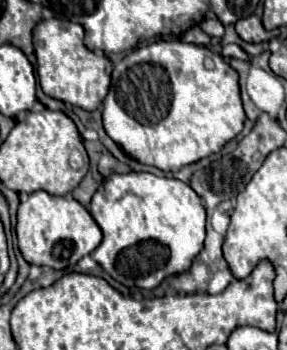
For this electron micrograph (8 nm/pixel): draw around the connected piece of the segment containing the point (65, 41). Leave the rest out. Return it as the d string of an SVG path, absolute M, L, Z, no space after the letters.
M41 20L33 30L37 72L43 92L61 102L69 102L83 110L101 108L111 86L111 62L107 56L97 56L83 44L83 28L71 20Z

